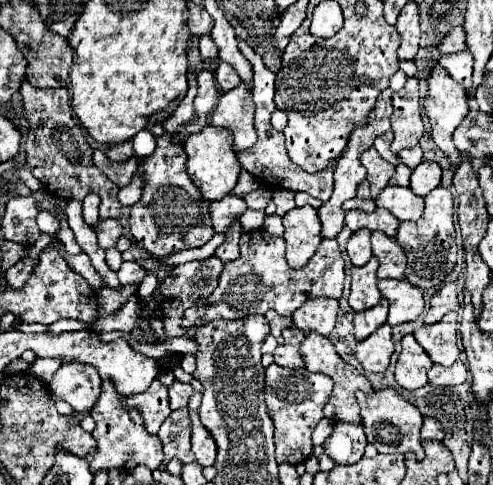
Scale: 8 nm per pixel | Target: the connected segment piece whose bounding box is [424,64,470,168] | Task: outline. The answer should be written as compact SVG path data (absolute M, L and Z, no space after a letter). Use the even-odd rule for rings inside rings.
M436 64L430 70L428 92L426 92L426 98L424 98L424 110L426 110L426 116L430 120L430 128L432 128L430 136L436 142L436 146L450 158L452 168L456 168L460 164L460 160L462 160L460 152L456 150L456 146L452 142L452 132L464 120L464 116L470 112L470 108L466 104L466 98L468 98L468 94L464 92L464 86L456 84L456 80L452 80L452 76L448 76L448 72L444 72L444 68L440 68L440 64Z

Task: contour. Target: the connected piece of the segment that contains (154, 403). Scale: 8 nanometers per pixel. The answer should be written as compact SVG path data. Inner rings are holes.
M158 378L152 382L152 386L146 392L136 394L136 396L128 396L128 398L124 398L124 402L126 402L126 406L136 408L142 414L146 430L150 434L156 434L158 428L160 428L160 424L170 414L168 388Z

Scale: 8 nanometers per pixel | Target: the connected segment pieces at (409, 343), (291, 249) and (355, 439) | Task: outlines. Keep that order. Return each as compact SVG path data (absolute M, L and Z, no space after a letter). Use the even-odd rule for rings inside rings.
M406 334L402 338L402 352L396 364L396 382L406 390L422 388L426 380L426 372L432 368L430 356L424 352L424 348L416 342L412 334Z
M312 206L292 208L284 216L286 260L292 268L302 268L314 256L322 236L318 212Z
M336 422L332 436L324 442L324 452L336 462L352 466L364 456L368 440L362 424L352 422Z

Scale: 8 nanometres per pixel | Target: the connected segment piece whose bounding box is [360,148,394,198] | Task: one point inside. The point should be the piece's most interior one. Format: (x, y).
(379, 171)

